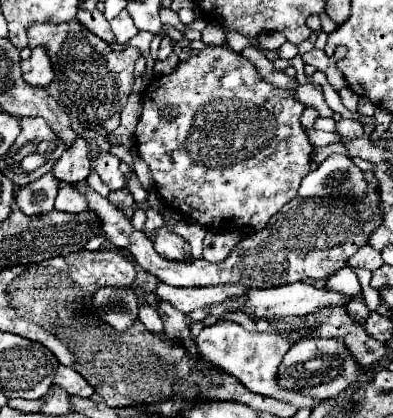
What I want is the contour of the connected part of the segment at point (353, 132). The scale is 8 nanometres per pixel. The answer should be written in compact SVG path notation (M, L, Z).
M340 119L336 123L336 133L346 137L346 139L358 139L364 135L364 129L358 121L352 121L352 119Z

